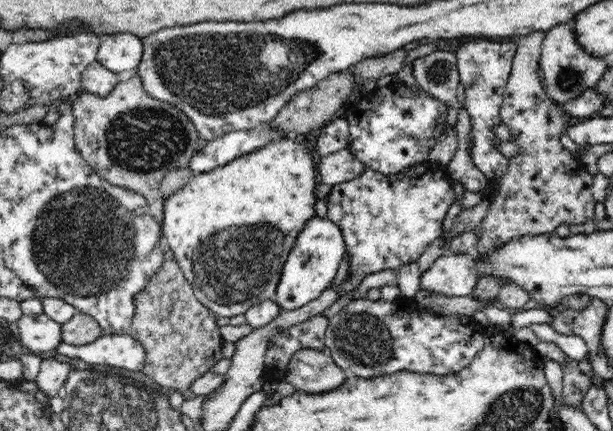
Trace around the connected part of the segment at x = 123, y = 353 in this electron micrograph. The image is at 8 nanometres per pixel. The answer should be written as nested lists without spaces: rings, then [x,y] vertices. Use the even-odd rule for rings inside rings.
[[[102,335],[83,346],[75,346],[61,341],[53,351],[57,354],[63,354],[63,356],[81,358],[89,364],[107,364],[107,366],[125,368],[125,370],[131,370],[131,372],[141,372],[145,366],[145,347],[131,335]]]

